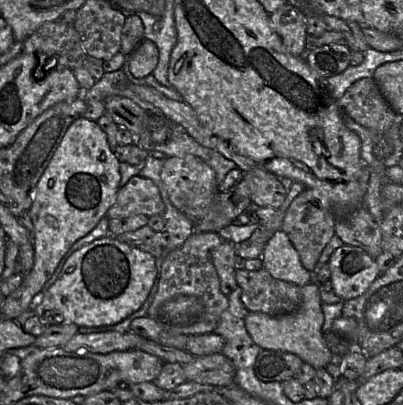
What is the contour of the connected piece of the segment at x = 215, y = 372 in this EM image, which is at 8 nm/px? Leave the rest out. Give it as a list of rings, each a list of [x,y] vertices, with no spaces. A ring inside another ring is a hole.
[[[222,352],[195,357],[191,363],[184,365],[184,373],[186,381],[213,386],[235,384],[235,366]]]

